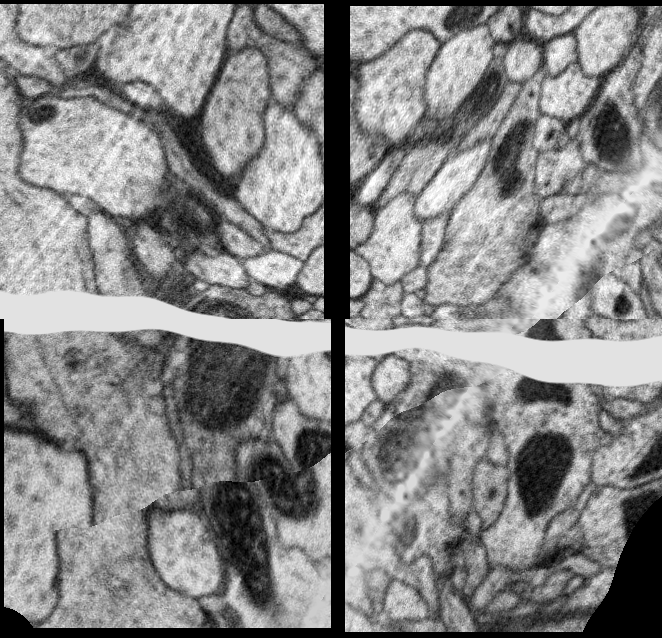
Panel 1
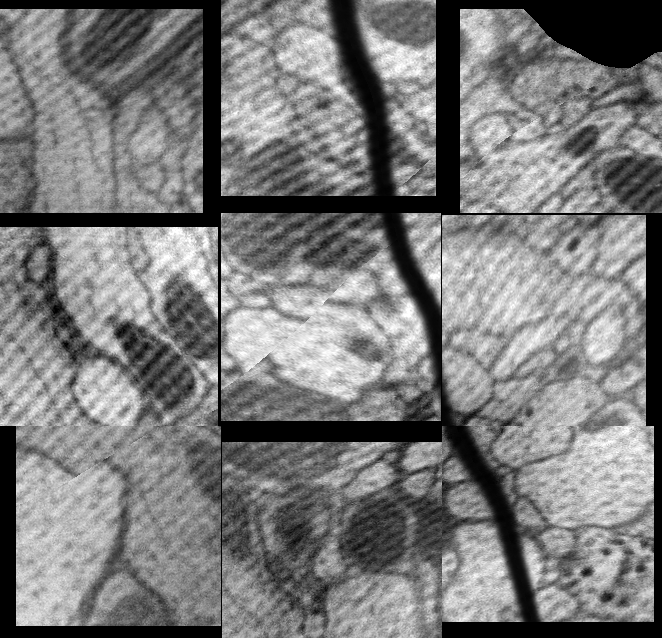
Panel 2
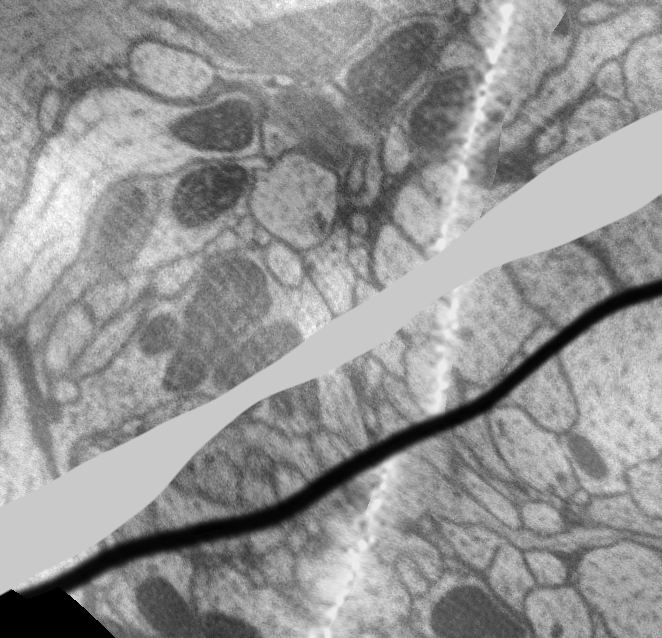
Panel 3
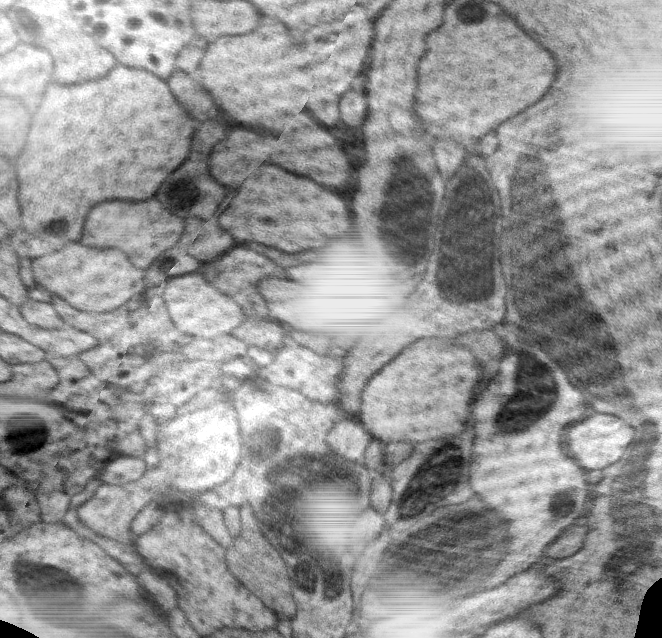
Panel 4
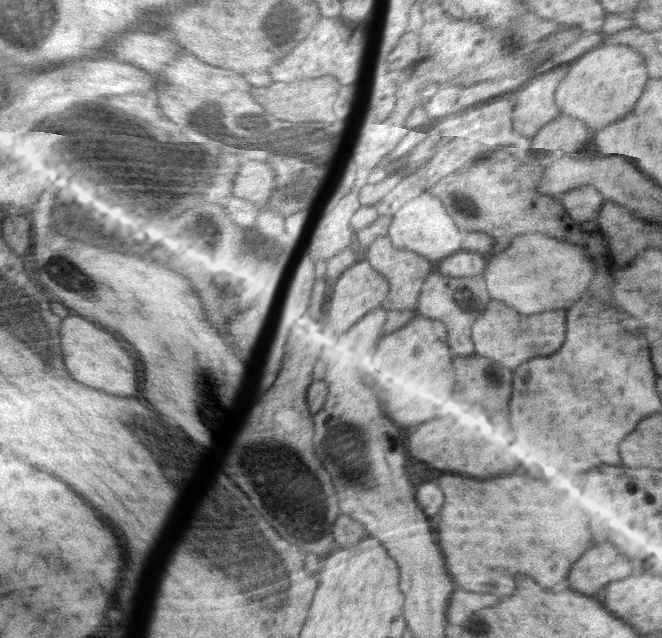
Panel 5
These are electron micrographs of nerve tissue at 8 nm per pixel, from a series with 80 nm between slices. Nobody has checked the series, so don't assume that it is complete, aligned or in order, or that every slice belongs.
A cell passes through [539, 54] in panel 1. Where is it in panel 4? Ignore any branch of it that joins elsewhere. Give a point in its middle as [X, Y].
[41, 315]

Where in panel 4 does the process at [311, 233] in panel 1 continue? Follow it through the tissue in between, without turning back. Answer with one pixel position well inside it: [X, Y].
[232, 274]

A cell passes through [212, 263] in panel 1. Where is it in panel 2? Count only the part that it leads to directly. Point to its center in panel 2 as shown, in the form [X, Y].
[376, 478]

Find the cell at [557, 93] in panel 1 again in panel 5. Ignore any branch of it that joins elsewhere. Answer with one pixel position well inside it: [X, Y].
[535, 104]

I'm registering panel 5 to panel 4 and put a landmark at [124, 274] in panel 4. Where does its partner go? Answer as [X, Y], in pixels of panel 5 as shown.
[511, 286]

